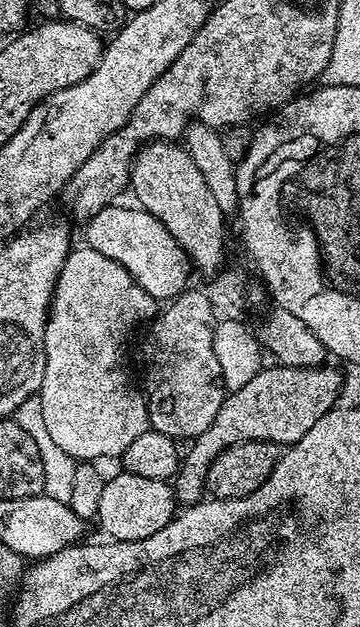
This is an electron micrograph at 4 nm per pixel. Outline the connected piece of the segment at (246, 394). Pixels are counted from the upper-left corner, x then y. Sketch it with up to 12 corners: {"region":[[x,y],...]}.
{"region":[[332,364],[266,365],[184,451],[178,503],[227,448],[303,440],[338,405]]}

